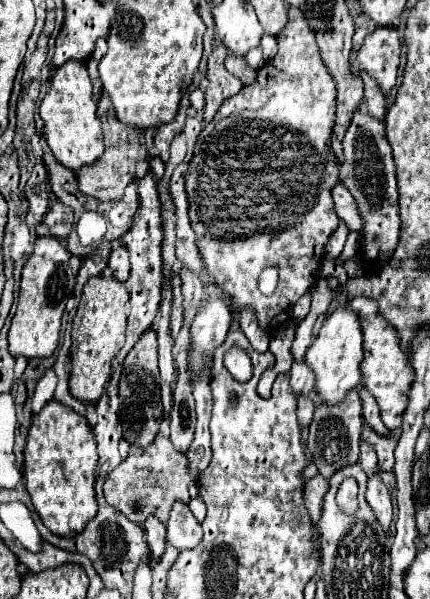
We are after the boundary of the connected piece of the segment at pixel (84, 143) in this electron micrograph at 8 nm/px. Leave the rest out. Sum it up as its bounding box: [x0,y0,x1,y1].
[39,60,103,172]

